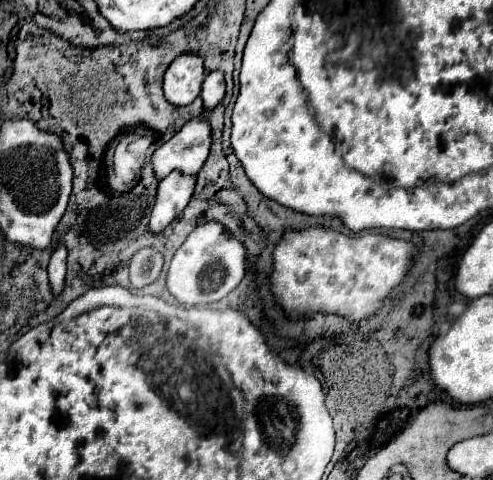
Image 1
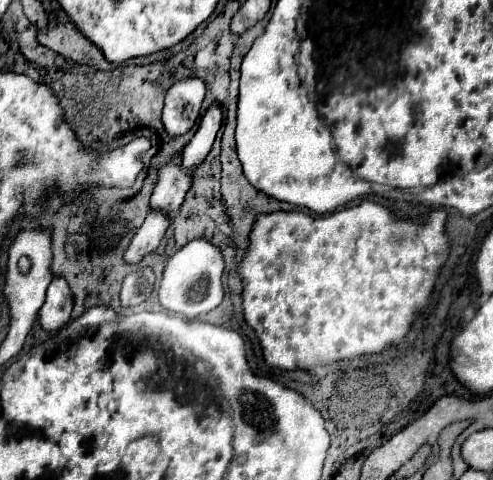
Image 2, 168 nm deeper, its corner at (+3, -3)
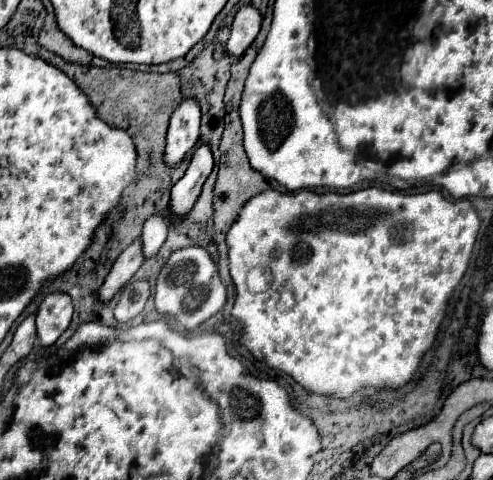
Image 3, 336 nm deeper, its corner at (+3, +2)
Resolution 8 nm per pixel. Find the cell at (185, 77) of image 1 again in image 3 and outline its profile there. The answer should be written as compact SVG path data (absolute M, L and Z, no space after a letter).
M184 98L170 116L166 138L166 162L176 166L196 146L200 138L200 102Z

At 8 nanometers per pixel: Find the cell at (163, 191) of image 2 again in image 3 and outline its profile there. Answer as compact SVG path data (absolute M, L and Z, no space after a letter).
M156 212L144 222L142 242L144 242L144 256L146 258L154 256L160 250L160 246L166 240L166 234L168 234L168 220L164 218L164 214Z

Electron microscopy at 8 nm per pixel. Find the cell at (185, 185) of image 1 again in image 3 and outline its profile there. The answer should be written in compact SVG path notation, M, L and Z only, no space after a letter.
M134 240L114 262L110 274L106 276L106 282L102 284L100 288L100 300L110 300L116 292L120 292L128 282L130 278L136 274L136 270L144 264L146 256L142 252L142 240Z

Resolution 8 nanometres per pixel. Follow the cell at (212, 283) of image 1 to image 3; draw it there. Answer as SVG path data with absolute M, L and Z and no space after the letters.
M202 246L176 250L160 270L154 302L160 314L172 316L186 330L194 330L198 324L214 316L226 304L226 286L220 282L218 268L208 250Z

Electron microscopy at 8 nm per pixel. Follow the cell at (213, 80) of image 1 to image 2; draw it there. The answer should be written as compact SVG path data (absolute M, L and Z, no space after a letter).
M218 105L210 107L204 113L196 135L192 137L192 141L182 151L182 165L188 171L194 171L208 157L208 153L212 149L212 143L216 139L216 133L220 129L220 121L222 121L222 111L220 111Z

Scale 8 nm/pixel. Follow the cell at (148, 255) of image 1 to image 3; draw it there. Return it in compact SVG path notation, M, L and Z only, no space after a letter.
M146 278L142 280L132 280L128 282L122 292L120 292L120 300L116 304L114 316L118 322L126 322L132 320L134 316L138 316L146 304L146 300L150 298L150 284Z

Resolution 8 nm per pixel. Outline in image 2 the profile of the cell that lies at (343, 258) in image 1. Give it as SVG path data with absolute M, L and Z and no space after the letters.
M362 201L356 207L348 207L342 211L334 211L330 215L322 217L312 217L302 211L274 211L274 213L264 213L256 217L256 223L250 231L250 245L244 255L244 259L238 265L238 277L242 279L242 311L246 323L256 331L256 337L262 347L262 357L268 367L278 367L284 371L310 371L318 365L330 365L340 359L354 359L362 355L380 355L386 351L392 343L400 343L406 333L412 329L414 319L420 315L420 311L428 305L438 273L444 267L448 255L450 255L450 241L446 235L446 219L448 213L444 209L434 209L428 215L428 221L424 225L416 225L410 219L398 217L390 207L384 207L374 201Z

